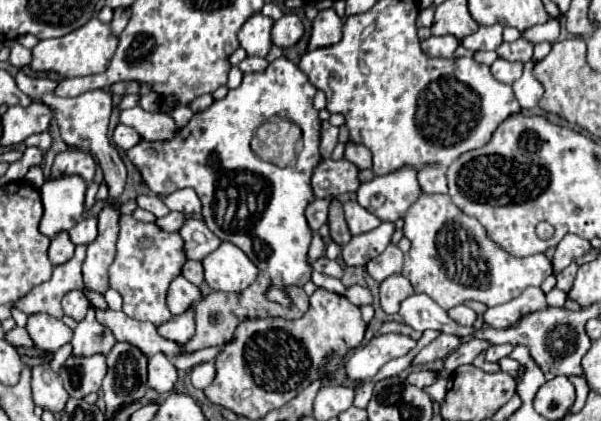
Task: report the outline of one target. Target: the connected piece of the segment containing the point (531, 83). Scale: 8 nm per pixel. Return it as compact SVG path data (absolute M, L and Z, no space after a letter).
M533 60L529 64L525 64L523 76L511 84L511 88L515 92L515 98L519 100L521 108L533 108L533 106L537 106L537 102L543 96L543 86L533 78L531 68L533 68Z

